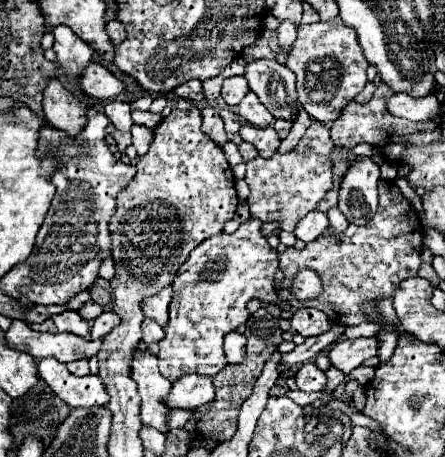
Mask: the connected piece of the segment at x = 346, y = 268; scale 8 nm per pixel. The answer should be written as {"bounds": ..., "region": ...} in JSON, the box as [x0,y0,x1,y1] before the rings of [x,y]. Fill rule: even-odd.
{"bounds":[278,180,422,326],"region":[[[380,180],[380,206],[374,218],[366,226],[350,224],[344,232],[336,234],[332,226],[318,236],[318,240],[306,244],[302,250],[286,248],[280,254],[280,270],[284,270],[286,278],[282,280],[282,290],[278,296],[282,300],[288,298],[292,310],[298,308],[318,308],[322,310],[330,322],[342,326],[354,326],[366,322],[364,314],[360,314],[360,302],[376,300],[380,306],[380,314],[384,314],[386,322],[396,324],[396,314],[392,314],[392,290],[396,290],[396,282],[404,278],[418,276],[420,268],[420,250],[422,250],[422,224],[416,210],[404,198],[394,182]],[[300,270],[314,270],[322,280],[322,294],[314,300],[296,300],[290,292],[292,280]]]}

